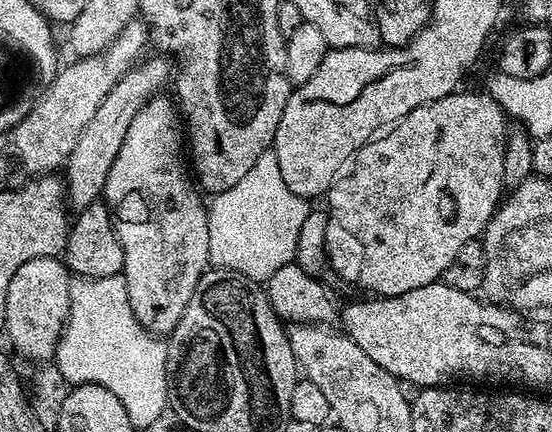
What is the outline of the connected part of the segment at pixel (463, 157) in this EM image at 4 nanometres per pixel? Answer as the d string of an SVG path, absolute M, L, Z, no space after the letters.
M456 90L450 92L445 98L437 98L425 106L417 106L417 110L405 114L405 118L400 120L390 130L384 131L382 134L368 140L355 153L353 157L354 163L350 165L350 168L352 167L351 173L348 176L346 174L340 175L335 183L332 184L330 192L326 193L325 201L327 200L328 204L326 207L333 217L334 223L336 220L347 231L335 232L335 230L329 230L327 232L325 238L327 260L330 269L332 270L333 268L345 281L369 290L371 292L368 293L374 294L379 298L400 296L409 290L417 290L417 286L429 286L442 277L443 272L453 262L453 258L457 258L461 246L465 246L465 242L479 240L487 229L487 224L491 221L491 215L495 213L495 209L499 207L505 196L505 188L503 192L503 187L505 187L503 171L505 170L505 146L507 145L507 137L509 135L509 127L507 128L509 117L486 91L463 91Z

